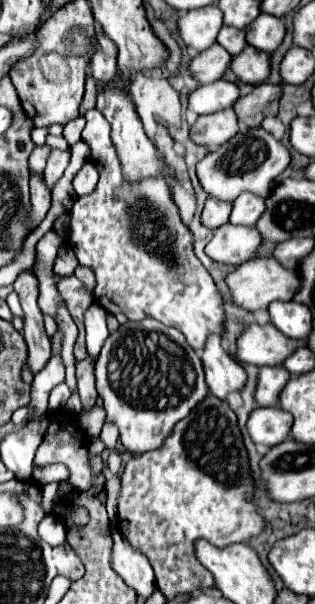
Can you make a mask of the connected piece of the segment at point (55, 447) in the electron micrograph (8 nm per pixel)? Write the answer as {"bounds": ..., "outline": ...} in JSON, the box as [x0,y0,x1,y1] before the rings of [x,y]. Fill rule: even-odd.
{"bounds":[35,432,93,491],"outline":[[[61,432],[57,436],[45,436],[43,444],[37,448],[35,464],[61,462],[71,472],[71,486],[78,491],[87,491],[93,486],[93,474],[89,470],[87,445],[75,440],[71,434]]]}

